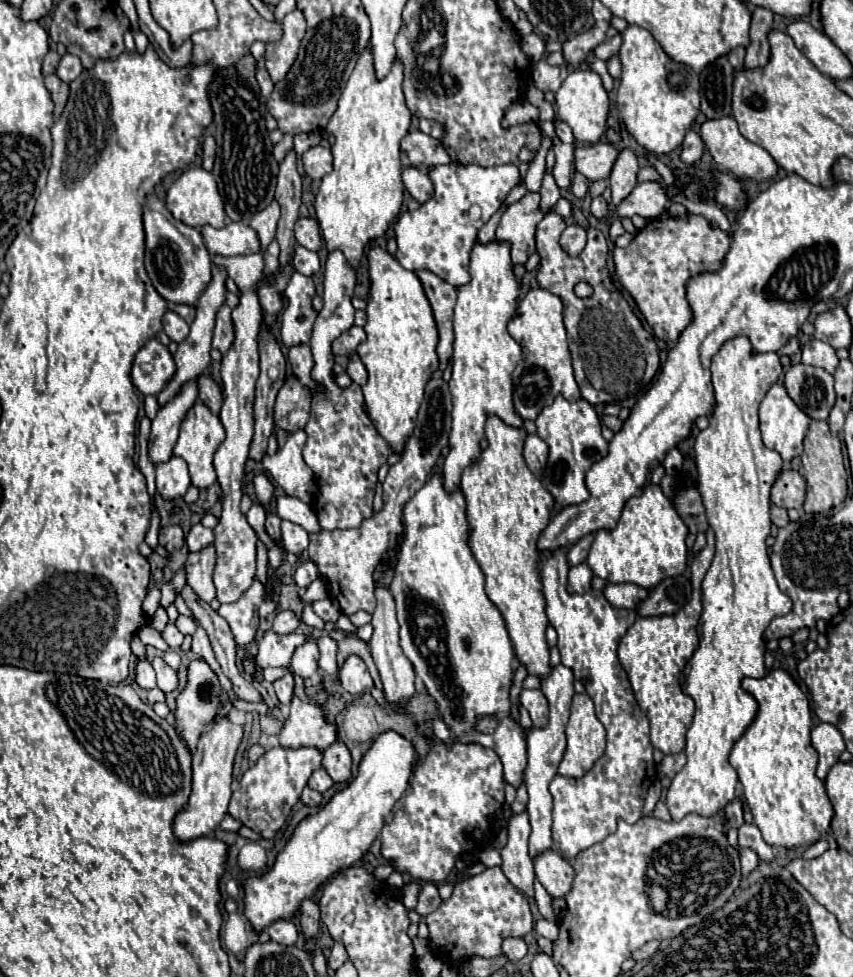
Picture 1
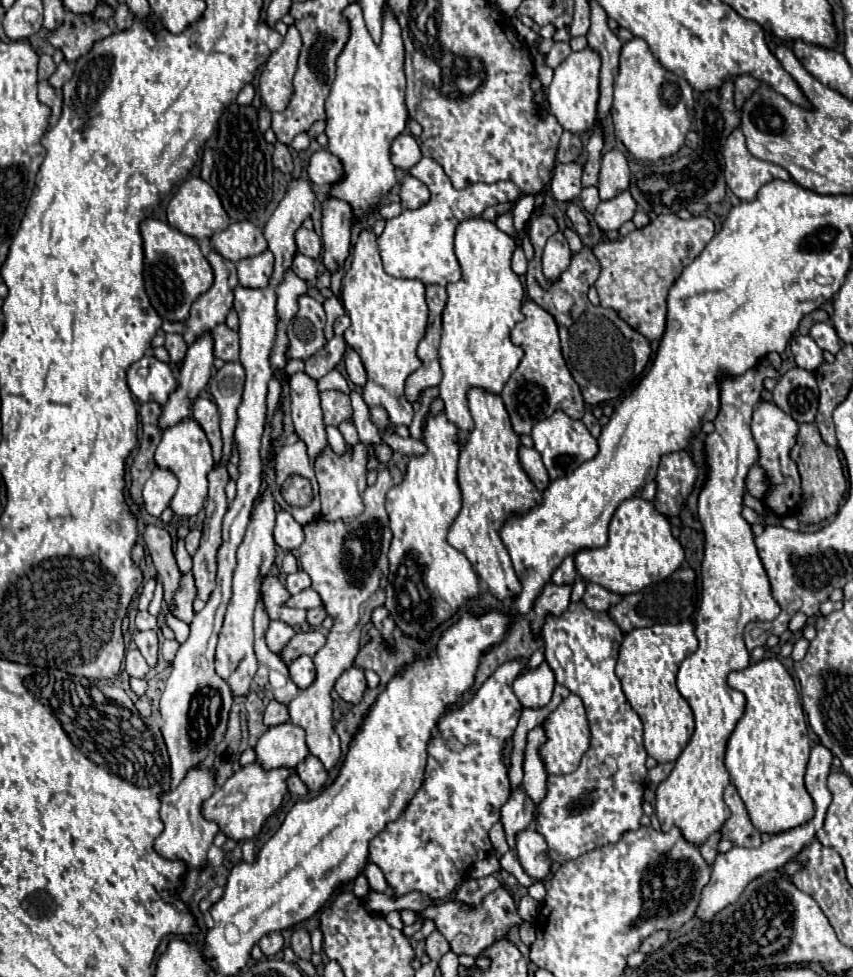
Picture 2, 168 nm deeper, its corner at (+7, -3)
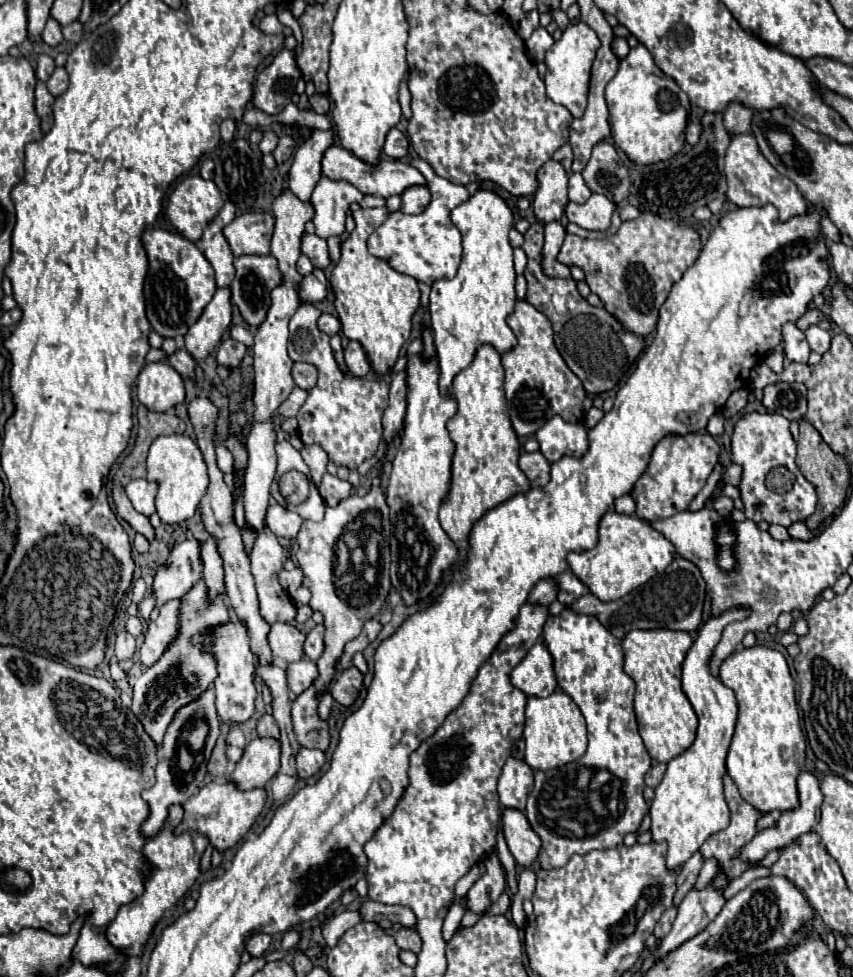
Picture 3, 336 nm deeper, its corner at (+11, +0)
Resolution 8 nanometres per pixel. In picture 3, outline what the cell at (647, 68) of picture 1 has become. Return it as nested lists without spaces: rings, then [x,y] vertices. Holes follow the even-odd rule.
[[[643,45],[633,47],[619,63],[617,75],[605,89],[605,97],[611,115],[613,141],[633,163],[653,165],[667,161],[683,151],[689,97],[655,65],[651,53]]]

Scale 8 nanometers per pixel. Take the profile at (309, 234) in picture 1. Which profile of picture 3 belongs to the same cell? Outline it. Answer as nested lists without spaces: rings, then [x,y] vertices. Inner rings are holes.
[[[303,235],[301,251],[311,259],[311,263],[317,269],[327,269],[329,263],[331,263],[329,251],[327,251],[327,243],[325,243],[325,239],[321,239],[317,235]]]

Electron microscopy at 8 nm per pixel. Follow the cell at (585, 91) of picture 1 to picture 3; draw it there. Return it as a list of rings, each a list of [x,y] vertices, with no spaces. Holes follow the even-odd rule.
[[[569,21],[561,39],[555,41],[553,47],[545,55],[547,97],[551,101],[567,107],[573,117],[581,117],[585,107],[587,107],[587,89],[589,89],[589,79],[591,79],[591,65],[595,61],[595,53],[599,47],[601,47],[601,41],[589,25],[585,25],[583,21]]]

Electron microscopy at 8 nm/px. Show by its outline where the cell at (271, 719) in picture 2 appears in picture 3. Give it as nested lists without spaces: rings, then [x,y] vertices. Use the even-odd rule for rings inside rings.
[[[263,715],[257,723],[257,733],[259,737],[273,737],[279,739],[279,731],[277,731],[277,721],[273,719],[273,715]]]

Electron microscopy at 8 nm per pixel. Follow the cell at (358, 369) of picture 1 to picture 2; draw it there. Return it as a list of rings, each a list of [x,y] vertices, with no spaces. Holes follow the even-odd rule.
[[[347,348],[347,354],[345,354],[345,370],[347,370],[349,380],[351,380],[355,386],[359,386],[359,388],[365,386],[365,382],[367,382],[365,368],[363,368],[363,364],[361,364],[359,354],[357,354],[355,350],[351,350],[351,348]]]

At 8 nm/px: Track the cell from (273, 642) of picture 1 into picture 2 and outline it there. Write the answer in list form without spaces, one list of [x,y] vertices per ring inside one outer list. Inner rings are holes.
[[[309,630],[309,632],[297,632],[281,650],[279,658],[285,664],[291,664],[295,658],[299,658],[301,654],[307,656],[315,656],[317,650],[325,644],[325,636],[319,630]]]

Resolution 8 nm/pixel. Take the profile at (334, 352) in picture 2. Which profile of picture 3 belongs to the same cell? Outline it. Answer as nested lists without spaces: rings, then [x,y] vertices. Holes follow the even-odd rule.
[[[295,363],[293,371],[291,371],[291,377],[293,377],[293,381],[299,389],[311,391],[317,383],[317,369],[309,363]]]

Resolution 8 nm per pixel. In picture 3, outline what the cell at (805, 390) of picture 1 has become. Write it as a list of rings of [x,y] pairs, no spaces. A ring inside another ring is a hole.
[[[773,383],[763,389],[767,411],[779,413],[789,421],[803,419],[807,411],[807,389],[803,383]]]

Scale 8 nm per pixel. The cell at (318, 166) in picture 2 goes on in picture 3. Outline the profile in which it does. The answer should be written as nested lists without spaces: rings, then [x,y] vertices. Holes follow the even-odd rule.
[[[339,145],[329,147],[329,151],[325,153],[325,159],[321,161],[321,165],[323,165],[323,175],[329,175],[329,179],[345,179],[345,181],[353,183],[361,193],[381,195],[385,199],[391,197],[391,195],[401,195],[407,187],[427,185],[427,181],[421,175],[421,171],[411,167],[407,161],[401,161],[401,159],[381,159],[375,165],[371,165],[371,163],[365,163],[365,161],[357,159],[355,155],[351,155],[349,151],[345,151]]]

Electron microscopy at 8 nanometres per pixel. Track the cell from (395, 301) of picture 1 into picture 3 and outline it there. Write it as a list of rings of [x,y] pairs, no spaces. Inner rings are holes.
[[[387,207],[359,209],[353,213],[355,229],[341,243],[341,257],[329,279],[343,335],[365,347],[373,371],[381,375],[391,371],[403,343],[411,337],[411,317],[419,307],[417,281],[395,271],[385,259],[377,259],[367,251],[367,237],[387,219],[387,215]]]

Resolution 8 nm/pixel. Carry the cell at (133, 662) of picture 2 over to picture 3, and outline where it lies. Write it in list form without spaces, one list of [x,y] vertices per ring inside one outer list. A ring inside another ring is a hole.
[[[119,631],[115,639],[115,657],[121,661],[131,657],[133,653],[135,653],[135,637],[127,631]]]

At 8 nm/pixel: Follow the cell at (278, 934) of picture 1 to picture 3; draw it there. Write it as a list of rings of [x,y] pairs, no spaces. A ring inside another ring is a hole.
[[[255,933],[255,935],[251,935],[251,939],[247,941],[245,949],[249,951],[251,957],[261,957],[261,955],[267,953],[269,945],[271,945],[271,935],[267,935],[267,933]]]

